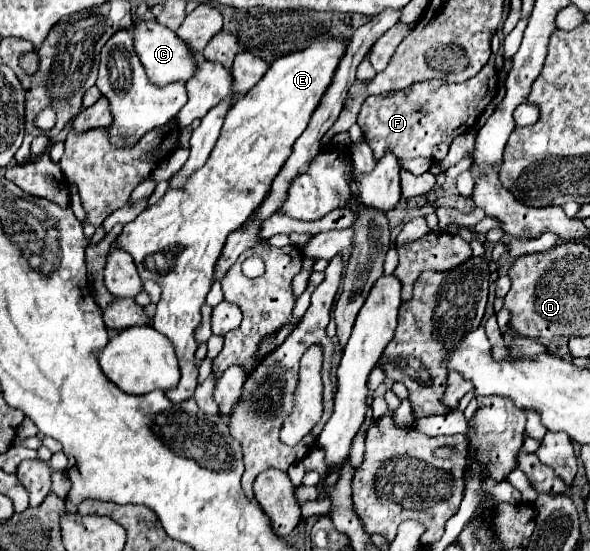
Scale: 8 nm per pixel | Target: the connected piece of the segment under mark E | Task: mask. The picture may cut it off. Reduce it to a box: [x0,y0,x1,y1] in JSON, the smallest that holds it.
[118,39,346,403]

